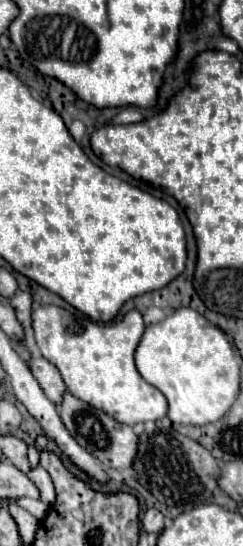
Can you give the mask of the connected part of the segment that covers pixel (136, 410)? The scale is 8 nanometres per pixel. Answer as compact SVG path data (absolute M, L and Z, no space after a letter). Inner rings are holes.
M38 306L32 310L32 328L42 356L60 370L68 392L82 402L104 410L108 416L116 418L116 422L128 426L166 416L168 404L164 394L150 386L138 374L134 364L134 350L144 332L144 320L138 310L126 312L118 322L104 324L92 322L86 316L70 314L58 306Z

